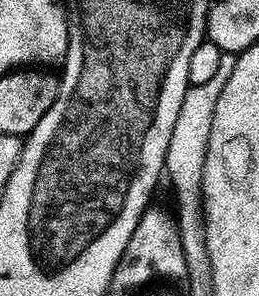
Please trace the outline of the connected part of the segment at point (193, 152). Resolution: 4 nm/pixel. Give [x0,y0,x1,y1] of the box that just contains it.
[167,55,236,212]

